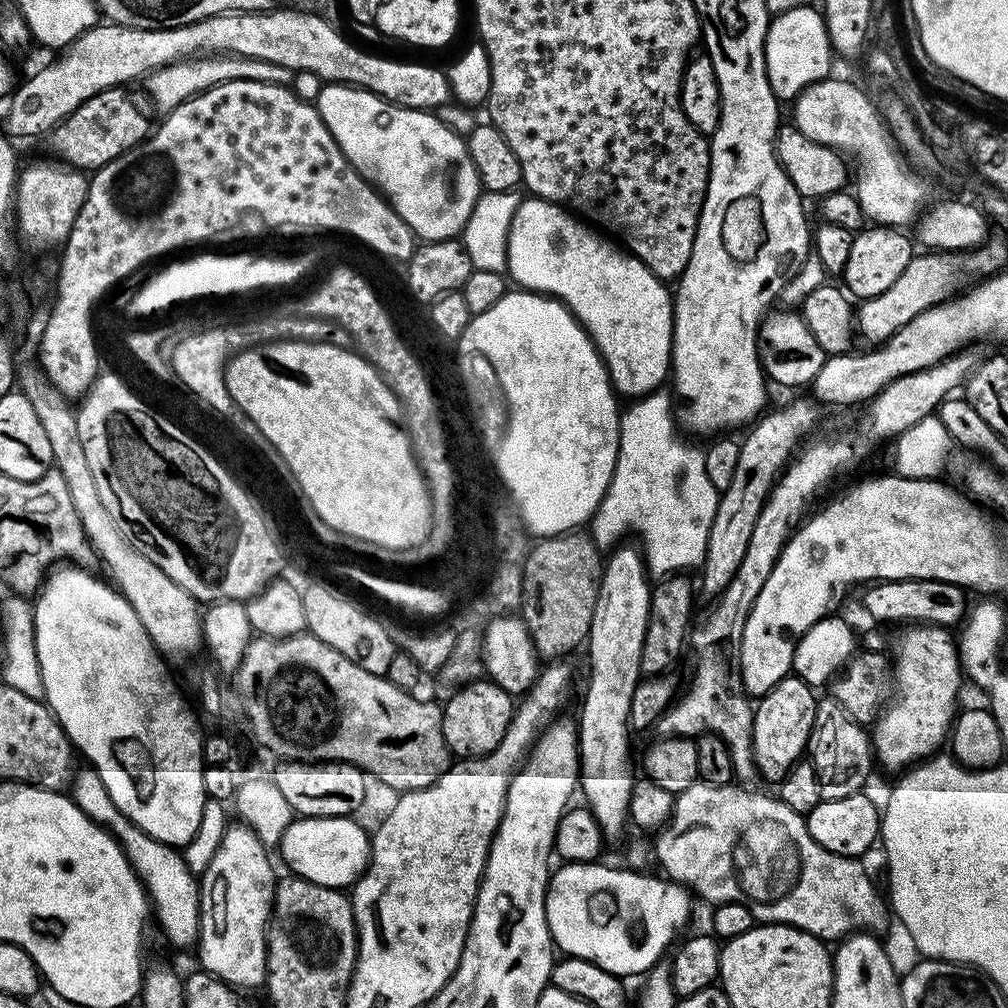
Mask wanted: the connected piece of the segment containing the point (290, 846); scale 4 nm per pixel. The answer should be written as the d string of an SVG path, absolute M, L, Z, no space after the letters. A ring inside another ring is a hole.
M306 816L293 819L280 835L279 848L281 858L288 863L289 873L327 888L341 890L355 885L367 872L368 860L372 857L369 833L364 833L363 826L356 818L347 816Z

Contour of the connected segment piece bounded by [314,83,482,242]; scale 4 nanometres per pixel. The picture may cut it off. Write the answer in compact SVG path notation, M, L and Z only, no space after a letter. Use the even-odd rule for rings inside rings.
M325 83L323 87L321 87L320 93L314 103L317 110L320 112L322 122L326 122L326 126L330 130L334 142L338 142L342 154L356 167L357 172L364 177L367 183L375 186L383 193L388 203L392 205L392 209L407 222L409 228L412 229L413 233L415 233L421 241L451 240L459 237L461 233L465 231L468 220L471 218L472 211L475 208L476 200L479 199L482 193L482 185L480 175L477 174L474 162L468 153L468 146L463 135L460 135L454 129L448 128L431 111L419 108L400 107L389 100L385 100L383 96L369 92L367 88L353 87L350 84Z

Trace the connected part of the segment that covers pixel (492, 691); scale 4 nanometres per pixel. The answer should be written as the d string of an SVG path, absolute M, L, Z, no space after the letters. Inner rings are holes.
M481 678L459 688L443 705L442 711L442 734L449 753L460 758L485 756L502 742L514 715L514 700L492 680Z

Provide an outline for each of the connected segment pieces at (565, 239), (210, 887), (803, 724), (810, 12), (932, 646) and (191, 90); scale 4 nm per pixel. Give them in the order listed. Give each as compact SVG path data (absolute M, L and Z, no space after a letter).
M539 198L521 199L508 234L506 272L520 283L517 285L521 289L553 297L572 311L576 321L592 337L592 343L600 351L600 357L608 367L612 387L621 397L645 397L659 389L664 384L663 380L670 376L674 296L669 285L657 278L636 256L605 238L599 231L591 230L596 231L561 205Z
M243 822L229 823L219 846L210 858L210 866L199 877L200 886L200 948L199 967L225 980L237 990L256 988L265 983L268 974L268 921L272 919L272 899L276 897L278 875L272 869L269 849L260 837Z
M789 674L779 680L765 696L759 697L755 705L752 753L756 759L757 773L761 777L780 782L805 755L818 703L818 696L812 692L815 692L813 685L795 674Z
M805 6L799 9L800 32L769 31L764 43L764 60L768 63L768 81L772 93L781 101L792 102L803 88L809 88L816 80L825 79L832 68L834 49L828 41L828 27L819 7Z
M921 623L919 626L905 627L904 630L905 632L900 636L900 653L897 654L896 660L894 656L894 692L896 688L896 697L894 697L893 700L891 697L891 699L887 701L886 707L875 717L874 723L871 725L873 728L870 728L872 751L875 759L878 761L879 767L881 764L884 768L900 768L899 770L907 769L909 766L915 765L917 762L923 761L925 758L931 757L933 754L941 751L940 743L942 743L943 740L945 743L945 741L949 739L950 729L954 723L954 717L958 712L956 699L960 696L960 676L962 680L962 665L960 663L958 644L954 639L953 633L949 631L947 627L937 627L935 624Z
M214 56L177 61L174 64L156 69L146 80L148 90L156 107L163 113L169 113L184 101L199 95L208 88L224 84L232 80L266 81L268 84L285 85L290 78L287 68L264 62L262 60L245 59L236 56Z

